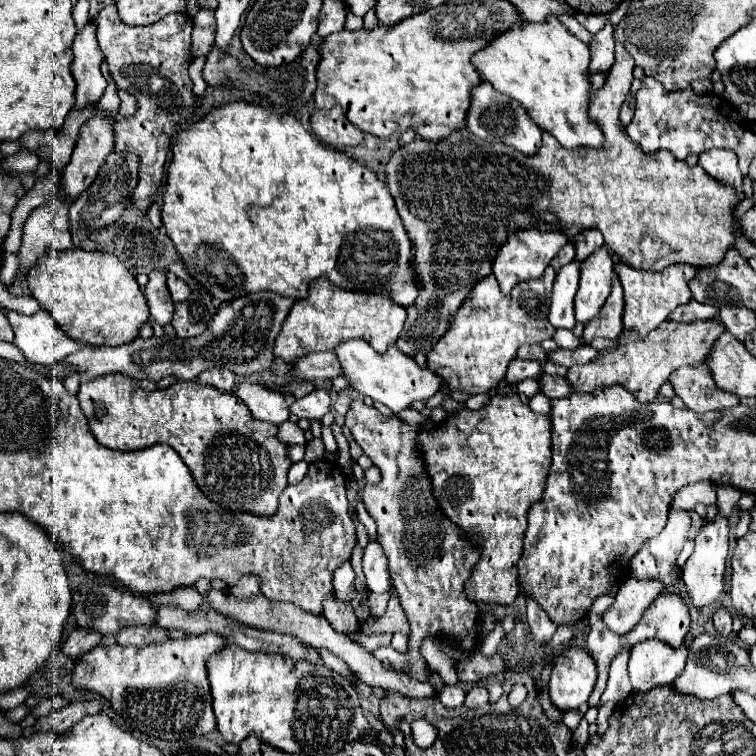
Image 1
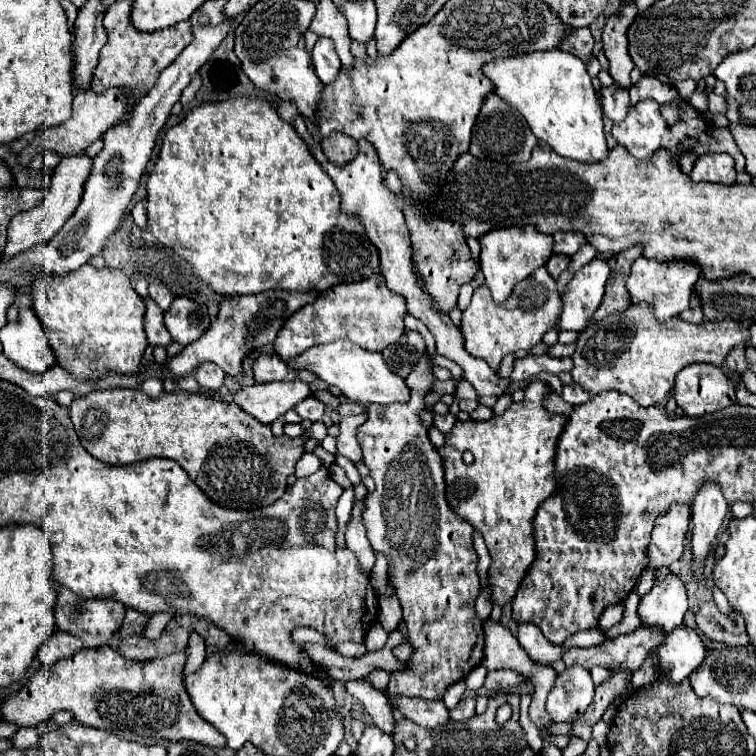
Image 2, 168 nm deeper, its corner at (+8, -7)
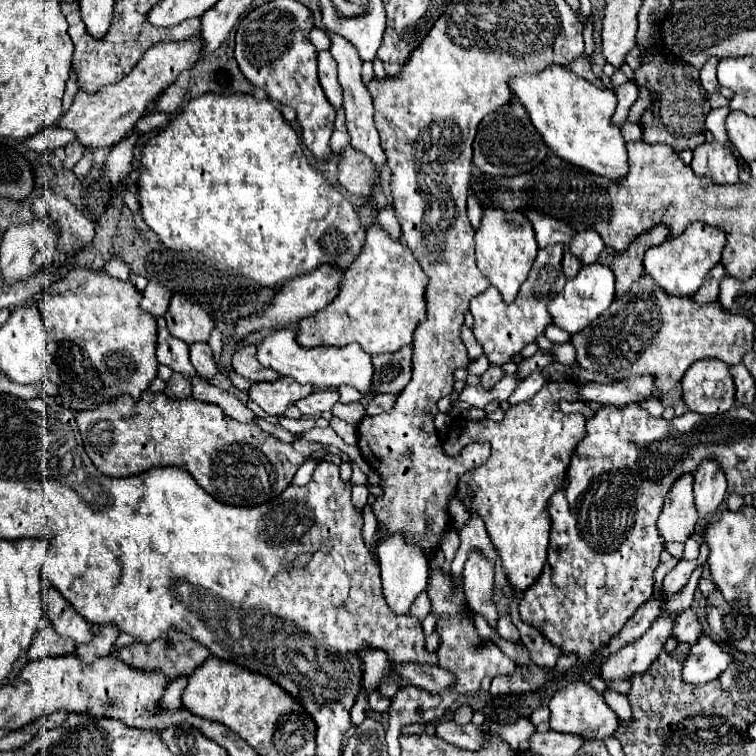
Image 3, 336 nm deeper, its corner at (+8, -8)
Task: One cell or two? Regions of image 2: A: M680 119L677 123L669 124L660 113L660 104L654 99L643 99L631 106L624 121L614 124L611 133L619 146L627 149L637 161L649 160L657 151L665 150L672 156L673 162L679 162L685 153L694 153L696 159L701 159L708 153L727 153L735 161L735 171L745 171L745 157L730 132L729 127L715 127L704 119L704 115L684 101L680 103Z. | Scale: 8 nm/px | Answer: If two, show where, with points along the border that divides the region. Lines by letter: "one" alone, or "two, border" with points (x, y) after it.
A: one

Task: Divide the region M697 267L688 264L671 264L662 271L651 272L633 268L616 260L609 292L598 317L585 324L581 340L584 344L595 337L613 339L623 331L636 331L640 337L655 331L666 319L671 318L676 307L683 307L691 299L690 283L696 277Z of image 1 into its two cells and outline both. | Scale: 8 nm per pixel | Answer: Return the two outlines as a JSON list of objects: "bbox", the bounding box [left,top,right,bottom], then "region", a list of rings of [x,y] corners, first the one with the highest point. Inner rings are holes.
[{"bbox":[613,260,697,337],"region":[[[616,260],[613,271],[617,272],[624,297],[623,331],[636,331],[640,337],[655,331],[666,319],[671,318],[676,307],[683,307],[691,299],[690,283],[696,277],[697,267],[688,264],[671,264],[662,271],[651,272],[633,268]]]},{"bbox":[581,271,624,344],"region":[[[613,271],[611,292],[598,317],[585,324],[581,338],[583,343],[587,344],[595,337],[615,340],[623,332],[624,306],[623,288],[617,272]]]}]

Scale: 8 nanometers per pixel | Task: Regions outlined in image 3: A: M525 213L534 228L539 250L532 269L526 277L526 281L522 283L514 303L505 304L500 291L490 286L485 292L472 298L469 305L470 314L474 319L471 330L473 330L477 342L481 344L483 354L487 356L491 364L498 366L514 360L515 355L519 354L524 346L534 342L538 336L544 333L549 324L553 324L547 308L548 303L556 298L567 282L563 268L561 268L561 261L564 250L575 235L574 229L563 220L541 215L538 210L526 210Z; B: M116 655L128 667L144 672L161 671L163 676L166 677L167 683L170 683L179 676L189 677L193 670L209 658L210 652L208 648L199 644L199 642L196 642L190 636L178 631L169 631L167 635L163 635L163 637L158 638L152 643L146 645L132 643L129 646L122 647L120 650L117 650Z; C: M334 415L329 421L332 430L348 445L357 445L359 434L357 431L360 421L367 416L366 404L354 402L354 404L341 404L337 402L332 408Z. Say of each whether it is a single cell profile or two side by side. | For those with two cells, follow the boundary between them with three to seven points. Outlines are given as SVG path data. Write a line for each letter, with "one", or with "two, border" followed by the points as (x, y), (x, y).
A: two, border (567, 246), (564, 243), (555, 243), (539, 249)
B: one
C: two, border (334, 416), (336, 415), (356, 427)

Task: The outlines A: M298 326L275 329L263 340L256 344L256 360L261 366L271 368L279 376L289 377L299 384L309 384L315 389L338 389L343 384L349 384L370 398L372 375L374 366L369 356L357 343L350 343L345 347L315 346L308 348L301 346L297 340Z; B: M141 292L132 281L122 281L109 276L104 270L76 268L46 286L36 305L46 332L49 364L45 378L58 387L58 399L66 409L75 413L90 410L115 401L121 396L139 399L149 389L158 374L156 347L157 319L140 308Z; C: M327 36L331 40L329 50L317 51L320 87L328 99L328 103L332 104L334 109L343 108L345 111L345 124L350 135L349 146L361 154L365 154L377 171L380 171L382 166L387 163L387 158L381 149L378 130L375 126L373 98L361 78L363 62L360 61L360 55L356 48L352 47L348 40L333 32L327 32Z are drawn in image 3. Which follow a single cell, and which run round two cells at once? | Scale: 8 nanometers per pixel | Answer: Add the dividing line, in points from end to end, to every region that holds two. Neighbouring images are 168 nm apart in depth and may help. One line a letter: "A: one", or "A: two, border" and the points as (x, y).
A: one
B: one
C: two, border (329, 50), (336, 65), (337, 79), (342, 90), (343, 107)

